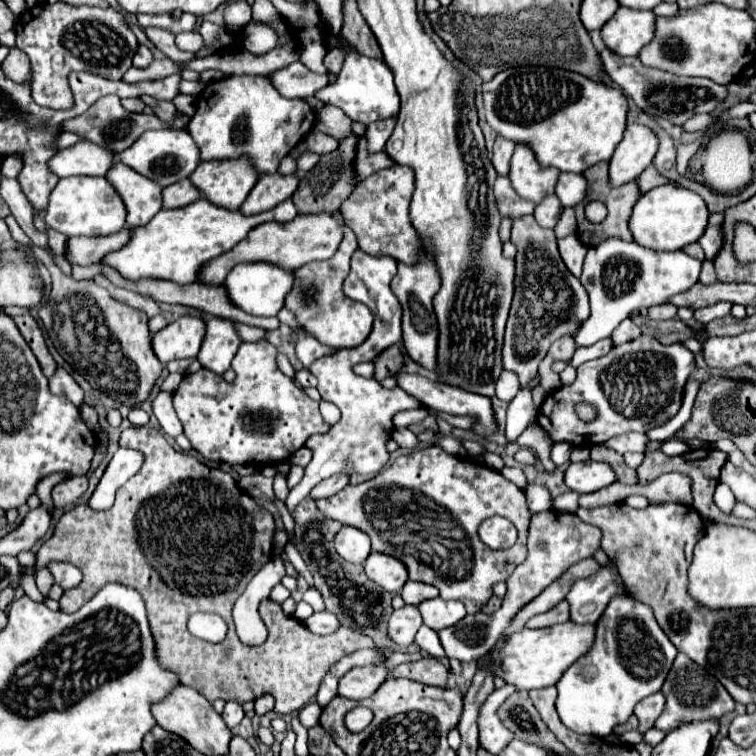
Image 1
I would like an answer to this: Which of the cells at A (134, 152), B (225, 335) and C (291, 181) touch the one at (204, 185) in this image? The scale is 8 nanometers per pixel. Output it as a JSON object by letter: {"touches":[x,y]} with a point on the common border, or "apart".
{"A":{"touches":[194,170]},"B":"apart","C":{"touches":[248,192]}}

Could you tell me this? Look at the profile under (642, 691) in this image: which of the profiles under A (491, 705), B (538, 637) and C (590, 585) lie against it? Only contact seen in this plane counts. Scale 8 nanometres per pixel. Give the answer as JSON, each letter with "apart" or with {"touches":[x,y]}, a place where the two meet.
{"A":"apart","B":{"touches":[580,656]},"C":{"touches":[605,607]}}

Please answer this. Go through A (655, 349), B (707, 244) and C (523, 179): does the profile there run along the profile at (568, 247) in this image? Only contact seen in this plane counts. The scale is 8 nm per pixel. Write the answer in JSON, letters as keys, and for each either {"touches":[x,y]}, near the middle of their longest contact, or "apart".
{"A":"apart","B":"apart","C":"apart"}

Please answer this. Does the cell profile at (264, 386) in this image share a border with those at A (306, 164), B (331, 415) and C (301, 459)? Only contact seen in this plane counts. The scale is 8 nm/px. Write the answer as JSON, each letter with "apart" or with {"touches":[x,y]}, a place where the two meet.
{"A":"apart","B":{"touches":[322,416]},"C":{"touches":[294,452]}}

